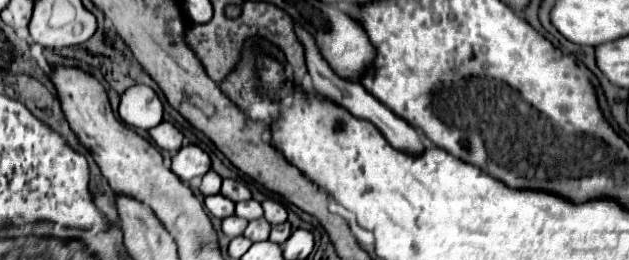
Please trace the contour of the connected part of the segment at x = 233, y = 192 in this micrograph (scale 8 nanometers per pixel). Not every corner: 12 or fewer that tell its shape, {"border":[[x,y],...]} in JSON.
{"border":[[223,179],[221,195],[235,203],[251,199],[243,183]]}

